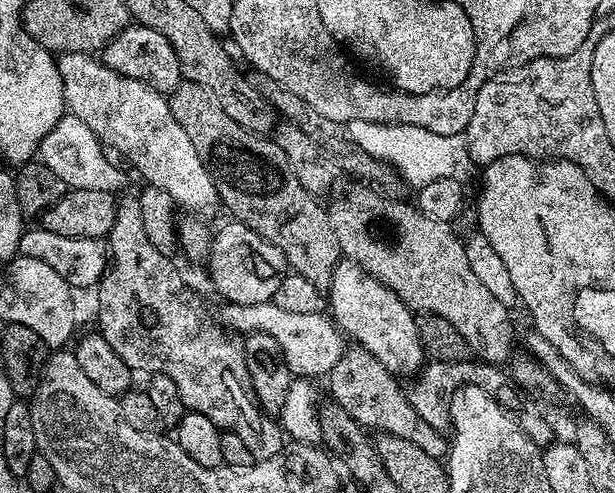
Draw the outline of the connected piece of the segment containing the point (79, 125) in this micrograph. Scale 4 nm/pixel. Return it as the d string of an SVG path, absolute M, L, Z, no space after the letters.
M69 114L60 118L58 124L40 142L39 159L53 169L69 189L94 192L119 193L127 173L111 167L103 154L103 143L97 135L83 124L82 120Z

